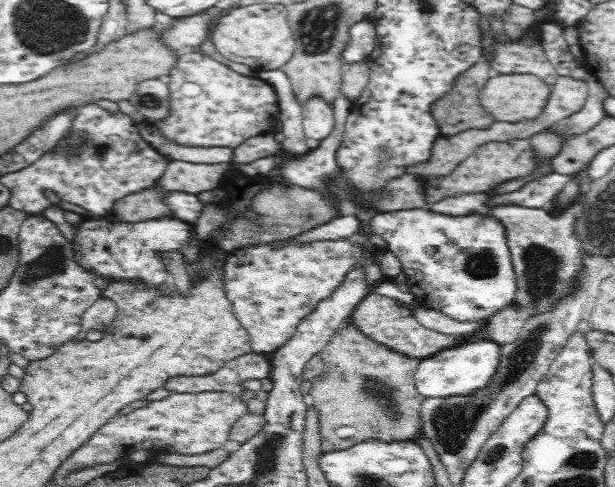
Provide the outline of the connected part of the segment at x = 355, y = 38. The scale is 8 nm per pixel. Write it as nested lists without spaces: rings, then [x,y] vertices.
[[[363,19],[351,25],[349,42],[342,54],[345,63],[365,60],[374,49],[374,41],[376,41],[376,30],[372,22]]]

